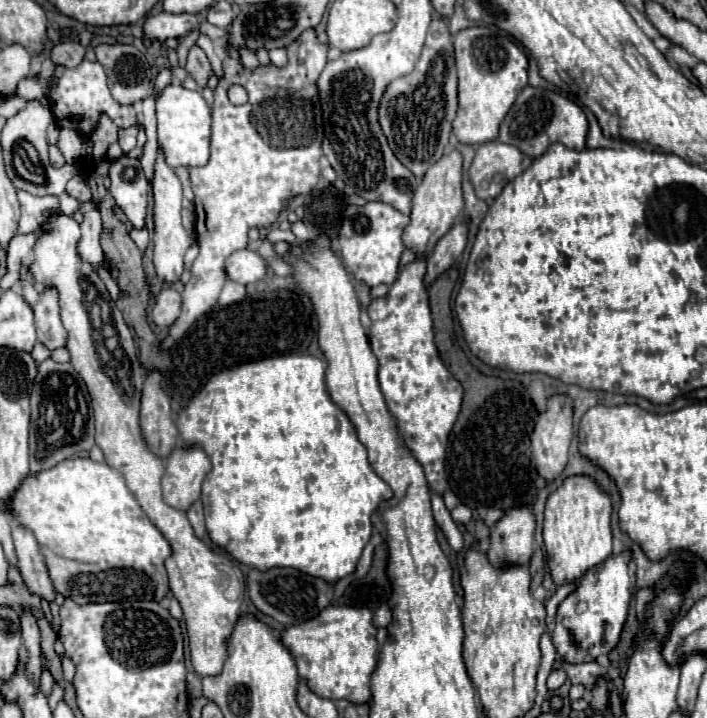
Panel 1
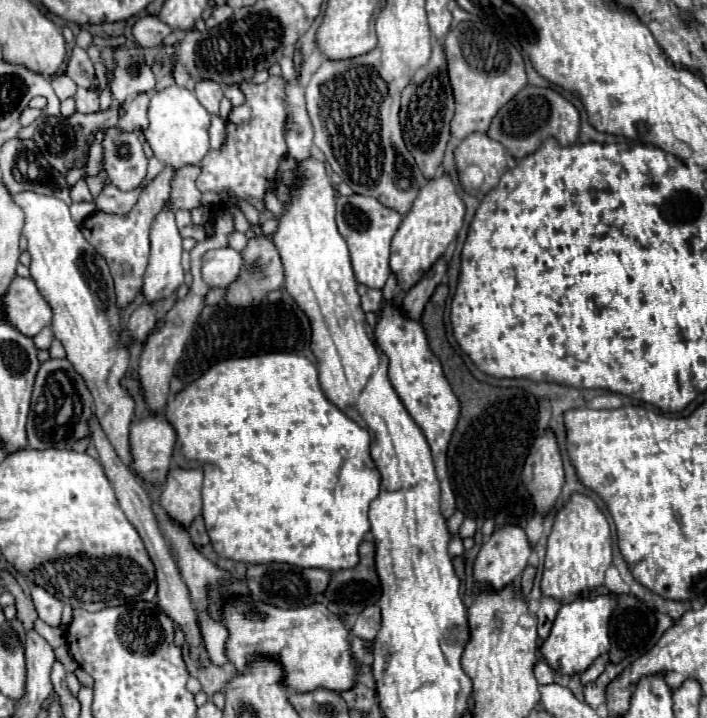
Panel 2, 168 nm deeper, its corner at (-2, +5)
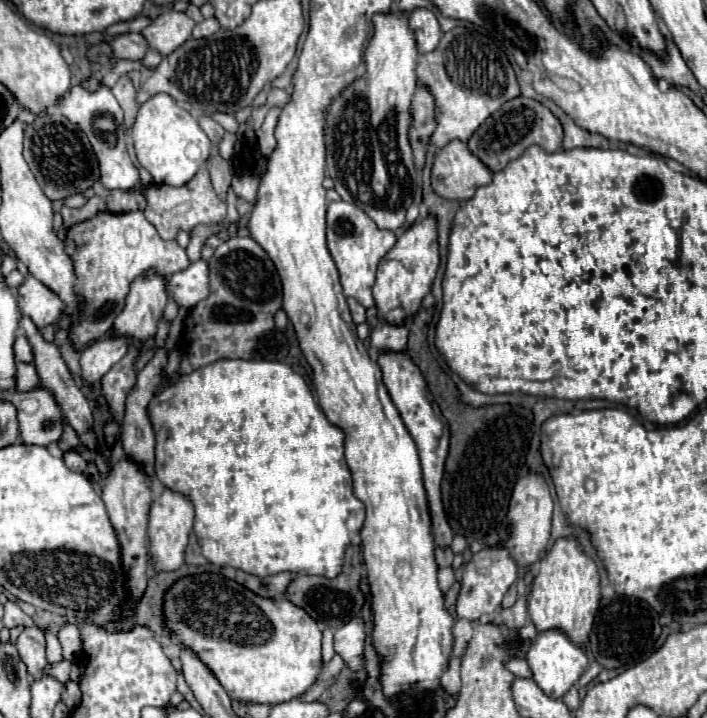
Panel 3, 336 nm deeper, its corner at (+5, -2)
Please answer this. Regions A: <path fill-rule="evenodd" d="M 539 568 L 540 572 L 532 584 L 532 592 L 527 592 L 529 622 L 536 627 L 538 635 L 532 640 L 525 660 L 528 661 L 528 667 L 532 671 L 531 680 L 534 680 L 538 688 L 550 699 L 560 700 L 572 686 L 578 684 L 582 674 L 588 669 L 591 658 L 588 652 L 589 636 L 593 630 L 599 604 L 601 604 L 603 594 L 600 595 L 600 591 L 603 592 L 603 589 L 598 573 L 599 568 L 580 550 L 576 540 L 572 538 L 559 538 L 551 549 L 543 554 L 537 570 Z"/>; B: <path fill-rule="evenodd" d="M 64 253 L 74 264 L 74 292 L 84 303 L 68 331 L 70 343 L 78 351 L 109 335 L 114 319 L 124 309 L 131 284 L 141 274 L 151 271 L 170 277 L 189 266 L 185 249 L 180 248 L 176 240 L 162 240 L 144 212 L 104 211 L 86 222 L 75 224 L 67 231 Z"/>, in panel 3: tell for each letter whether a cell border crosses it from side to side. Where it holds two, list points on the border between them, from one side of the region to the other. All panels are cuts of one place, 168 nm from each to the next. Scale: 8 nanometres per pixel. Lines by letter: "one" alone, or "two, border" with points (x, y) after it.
A: two, border (538, 633), (548, 629), (559, 629), (574, 643), (587, 647)
B: one

